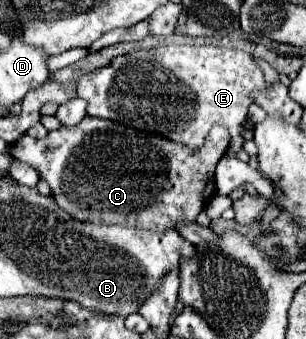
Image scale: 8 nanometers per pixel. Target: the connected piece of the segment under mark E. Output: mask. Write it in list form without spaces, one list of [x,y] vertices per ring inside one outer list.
[[[161,46],[119,56],[109,66],[81,76],[77,94],[89,102],[89,116],[125,122],[137,130],[157,132],[181,144],[185,144],[185,140],[201,140],[201,134],[207,134],[215,122],[221,122],[231,132],[231,144],[217,168],[217,192],[227,196],[231,190],[251,184],[261,196],[273,198],[273,184],[261,176],[259,170],[251,170],[231,156],[231,152],[243,146],[239,130],[253,102],[251,92],[261,90],[263,84],[265,78],[255,56],[243,50],[219,46]]]

